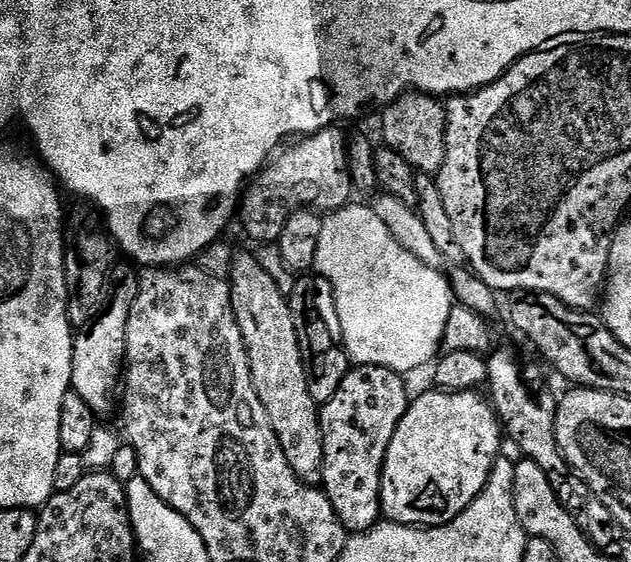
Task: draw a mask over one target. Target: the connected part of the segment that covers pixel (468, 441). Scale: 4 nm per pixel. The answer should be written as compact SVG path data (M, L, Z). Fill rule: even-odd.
M434 391L423 393L408 404L401 423L389 443L383 464L383 486L379 492L381 513L388 521L399 525L430 527L447 525L461 511L468 509L477 495L487 485L496 457L500 456L499 444L505 441L501 422L486 396L478 397L475 391L448 393Z

